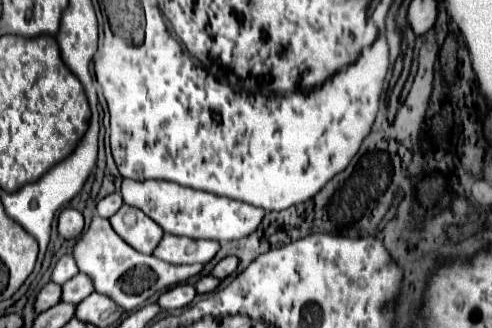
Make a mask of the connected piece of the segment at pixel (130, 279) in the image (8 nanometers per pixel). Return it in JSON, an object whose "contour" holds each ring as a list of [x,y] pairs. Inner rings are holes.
{"contour":[[[94,216],[90,228],[86,234],[76,242],[74,246],[74,258],[86,276],[92,276],[92,282],[96,284],[98,292],[104,292],[108,298],[116,300],[126,312],[132,312],[148,302],[154,302],[164,290],[182,284],[190,280],[192,276],[198,276],[204,268],[204,264],[192,264],[192,266],[174,266],[164,260],[158,260],[156,256],[146,256],[128,246],[110,226],[106,218]],[[144,280],[146,280],[146,298],[144,298]]]}

